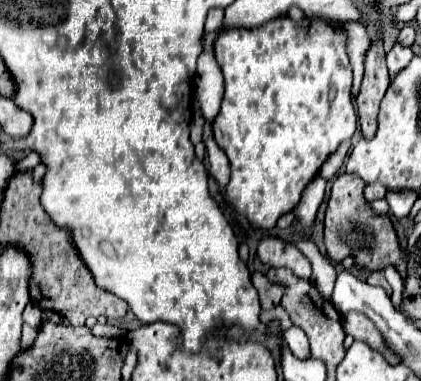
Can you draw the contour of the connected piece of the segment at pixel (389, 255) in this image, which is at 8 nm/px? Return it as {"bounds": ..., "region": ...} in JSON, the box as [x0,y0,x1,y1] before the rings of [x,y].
{"bounds":[325,180,405,278],"region":[[[335,180],[325,212],[325,248],[331,262],[341,262],[353,254],[359,268],[383,270],[387,264],[395,264],[405,278],[405,252],[397,242],[397,234],[389,216],[377,216],[371,212],[363,198],[363,180]]]}

